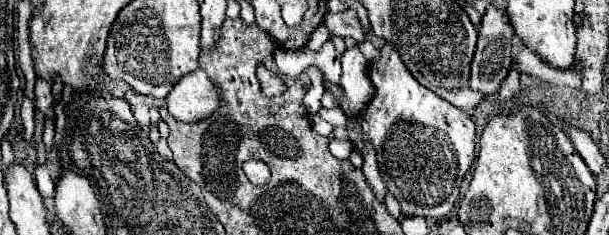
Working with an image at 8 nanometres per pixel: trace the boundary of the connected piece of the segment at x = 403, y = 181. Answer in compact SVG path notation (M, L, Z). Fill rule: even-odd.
M390 43L380 47L380 59L370 63L368 71L374 95L360 115L360 125L376 149L378 169L388 191L398 199L406 217L448 215L458 199L460 183L476 159L476 125L472 117L422 87L402 65Z

